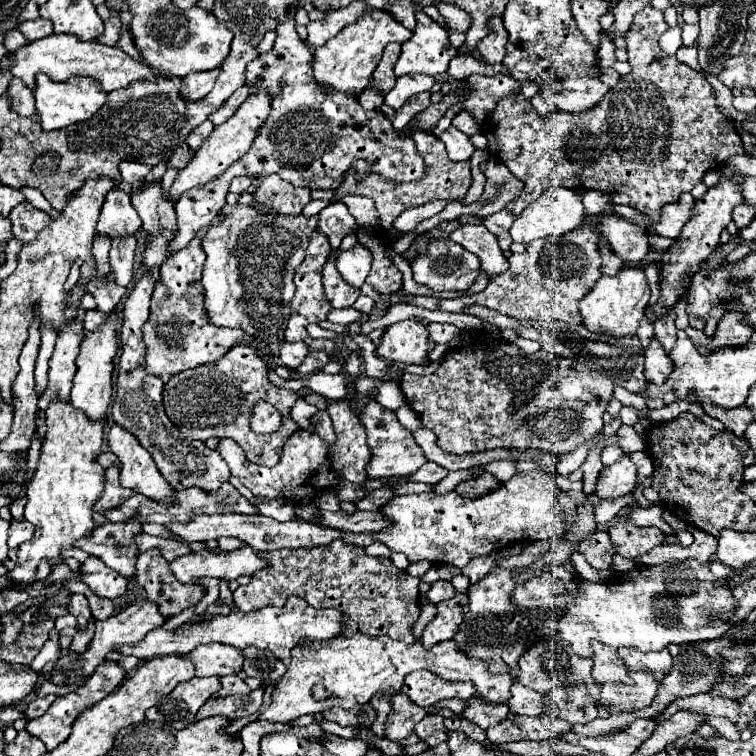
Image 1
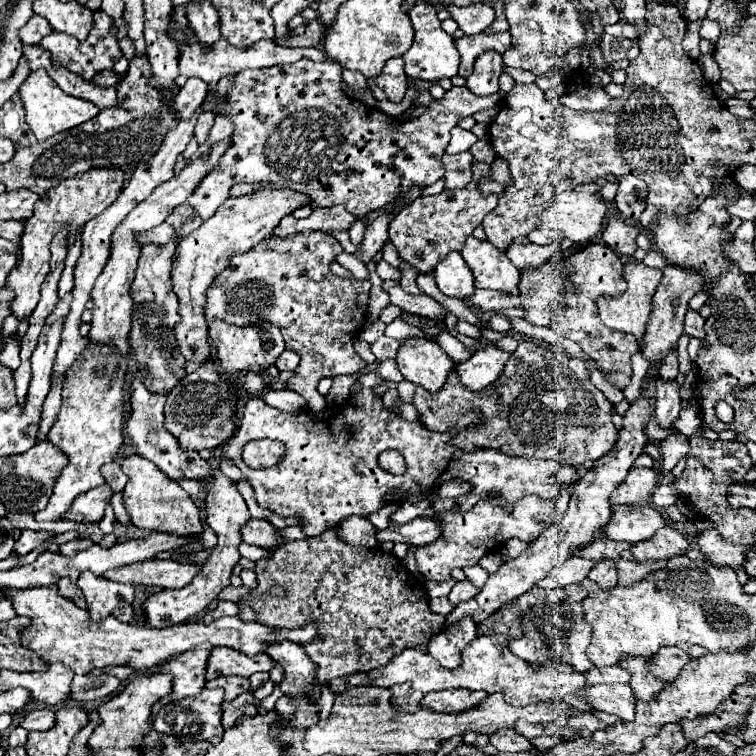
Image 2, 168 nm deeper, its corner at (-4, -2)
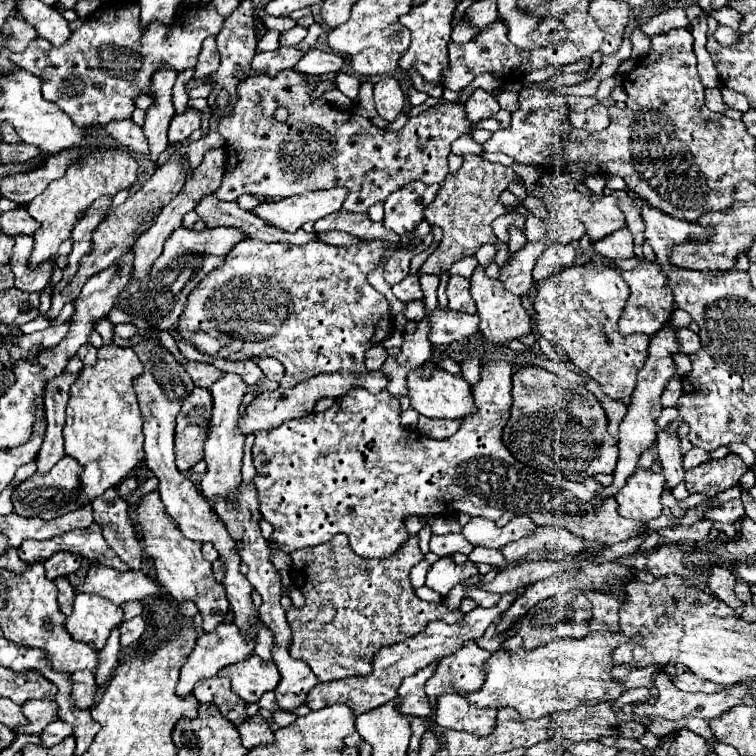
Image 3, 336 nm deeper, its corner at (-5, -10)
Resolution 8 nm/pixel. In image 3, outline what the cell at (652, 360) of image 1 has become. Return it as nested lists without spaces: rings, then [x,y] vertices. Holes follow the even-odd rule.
[[[658,432],[658,442],[656,442],[656,454],[660,458],[662,474],[666,478],[664,490],[672,492],[674,486],[684,482],[684,468],[682,468],[682,454],[680,454],[680,440],[676,434],[666,434]]]

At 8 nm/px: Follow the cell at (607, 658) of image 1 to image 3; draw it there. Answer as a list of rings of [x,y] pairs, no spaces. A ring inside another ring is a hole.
[[[658,672],[656,678],[654,678],[654,686],[658,690],[658,702],[654,706],[642,706],[642,712],[648,714],[648,716],[662,716],[666,720],[682,720],[682,718],[688,718],[688,716],[694,716],[694,718],[704,718],[704,720],[712,720],[716,716],[720,716],[722,712],[726,712],[728,708],[732,708],[734,704],[750,704],[750,694],[748,690],[752,688],[752,684],[738,684],[738,686],[730,686],[730,688],[724,688],[722,692],[718,694],[702,694],[702,692],[682,692],[678,690],[672,680],[664,674],[664,672]]]

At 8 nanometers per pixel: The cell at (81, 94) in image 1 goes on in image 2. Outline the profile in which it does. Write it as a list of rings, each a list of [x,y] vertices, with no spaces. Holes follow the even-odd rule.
[[[39,68],[37,72],[31,72],[29,78],[23,82],[23,86],[19,88],[21,98],[23,98],[23,106],[25,106],[25,122],[29,124],[29,128],[33,130],[33,134],[37,136],[37,140],[45,140],[61,130],[69,130],[73,126],[79,126],[91,118],[95,118],[99,114],[99,108],[89,102],[89,100],[81,100],[81,98],[73,98],[69,94],[65,94],[51,78],[49,74]]]

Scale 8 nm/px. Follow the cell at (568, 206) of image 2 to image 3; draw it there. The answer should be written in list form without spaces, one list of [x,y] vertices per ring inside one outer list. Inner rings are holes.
[[[602,196],[594,202],[592,210],[580,214],[580,218],[586,224],[586,234],[592,238],[592,242],[602,240],[610,236],[612,232],[626,226],[626,216],[618,208],[616,196]]]

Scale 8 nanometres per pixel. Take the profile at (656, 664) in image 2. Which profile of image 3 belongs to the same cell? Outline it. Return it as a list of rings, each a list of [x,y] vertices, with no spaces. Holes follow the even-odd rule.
[[[686,672],[682,676],[678,676],[674,680],[674,684],[680,688],[680,690],[692,690],[692,692],[706,692],[706,694],[714,694],[720,690],[718,684],[714,682],[706,682],[706,680],[700,680],[698,676],[694,676],[692,672]]]

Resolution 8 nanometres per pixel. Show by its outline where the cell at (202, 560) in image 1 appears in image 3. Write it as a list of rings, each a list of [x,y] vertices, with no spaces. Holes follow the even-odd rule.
[[[94,562],[80,586],[74,586],[76,594],[98,594],[114,604],[128,600],[144,600],[146,596],[158,594],[158,584],[152,582],[144,572],[116,572],[110,566]]]

